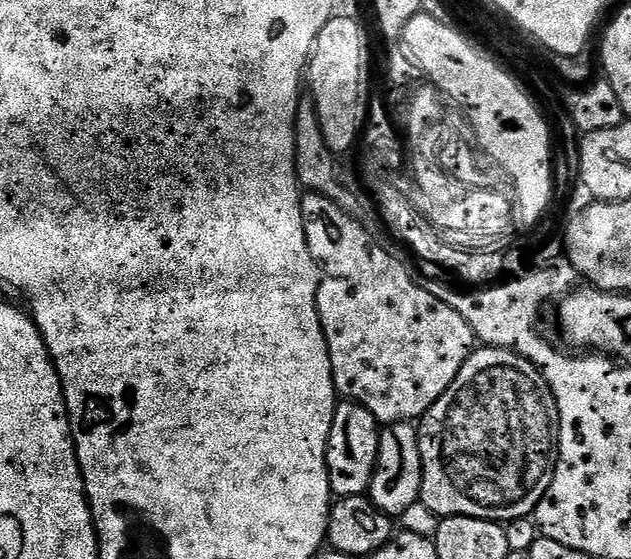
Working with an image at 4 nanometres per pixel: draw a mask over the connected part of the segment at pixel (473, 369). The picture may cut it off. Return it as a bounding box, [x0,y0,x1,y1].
[417,345,559,524]

